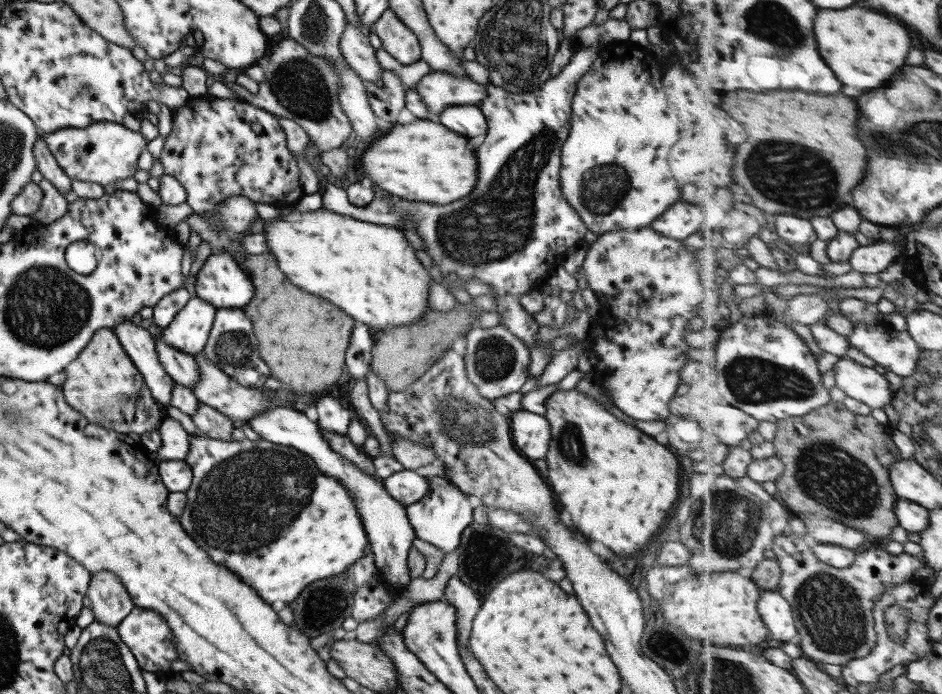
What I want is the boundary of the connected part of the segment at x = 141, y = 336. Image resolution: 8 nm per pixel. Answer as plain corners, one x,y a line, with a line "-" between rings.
130,320
115,324
111,331
118,337
123,351
141,374
150,395
162,407
168,406
173,381
161,368
151,334
147,329
133,324

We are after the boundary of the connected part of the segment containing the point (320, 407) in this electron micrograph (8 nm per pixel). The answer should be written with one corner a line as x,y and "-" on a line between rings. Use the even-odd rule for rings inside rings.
327,394
320,396
312,406
312,413
321,430
345,435
351,416
349,416
349,410
343,408
336,398

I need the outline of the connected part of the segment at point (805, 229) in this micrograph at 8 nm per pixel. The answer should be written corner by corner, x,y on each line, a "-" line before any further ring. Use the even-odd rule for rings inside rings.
786,213
775,216
775,232
787,245
811,247
817,240
813,224
805,218

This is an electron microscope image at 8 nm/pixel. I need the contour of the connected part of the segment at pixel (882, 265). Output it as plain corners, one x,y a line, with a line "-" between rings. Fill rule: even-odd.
870,242
853,252
850,264
853,270
865,274
877,274
887,270
895,260
901,259
901,252
894,243

